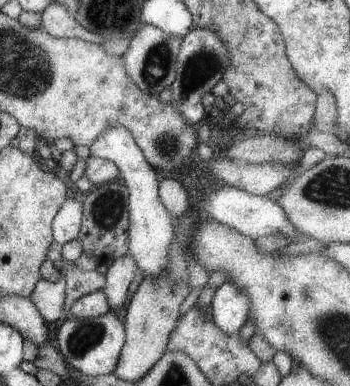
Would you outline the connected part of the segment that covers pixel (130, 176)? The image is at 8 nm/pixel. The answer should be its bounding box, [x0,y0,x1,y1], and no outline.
[88,125,174,277]

